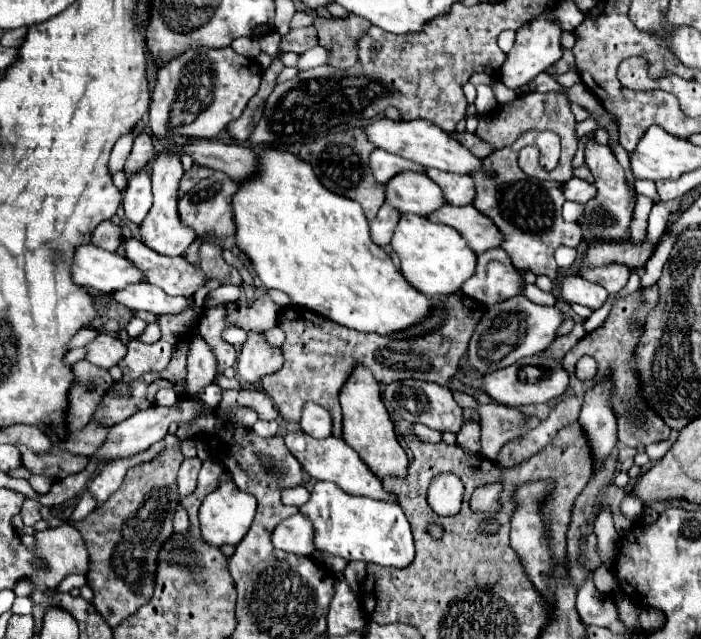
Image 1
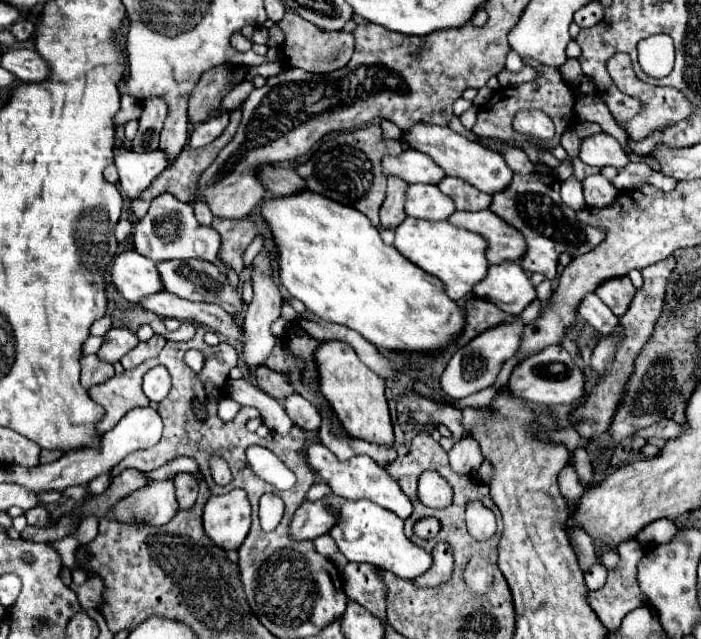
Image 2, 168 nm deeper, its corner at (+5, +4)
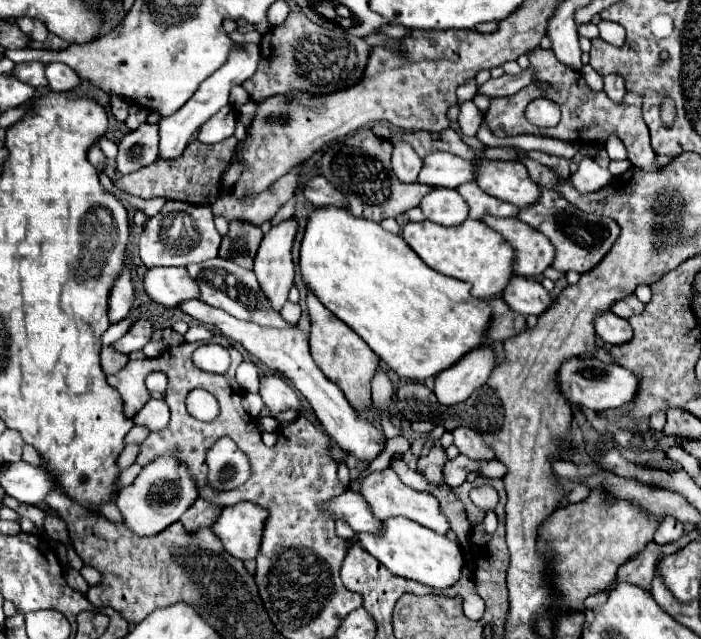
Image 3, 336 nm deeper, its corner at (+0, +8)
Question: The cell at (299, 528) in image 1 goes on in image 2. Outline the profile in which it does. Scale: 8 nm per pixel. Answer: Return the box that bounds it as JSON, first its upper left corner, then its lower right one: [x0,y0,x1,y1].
[289,500,337,540]

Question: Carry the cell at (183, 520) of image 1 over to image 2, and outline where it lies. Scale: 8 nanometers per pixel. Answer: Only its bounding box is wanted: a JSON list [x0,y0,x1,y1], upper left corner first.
[107,480,179,526]

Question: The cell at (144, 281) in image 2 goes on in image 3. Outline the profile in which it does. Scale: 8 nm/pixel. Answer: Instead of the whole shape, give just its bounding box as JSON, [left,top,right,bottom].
[142,266,198,308]

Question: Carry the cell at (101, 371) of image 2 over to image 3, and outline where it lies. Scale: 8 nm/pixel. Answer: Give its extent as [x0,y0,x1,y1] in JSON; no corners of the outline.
[100,346,128,376]

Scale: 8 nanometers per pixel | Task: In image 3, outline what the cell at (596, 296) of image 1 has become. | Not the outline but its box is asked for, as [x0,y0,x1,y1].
[594,310,632,344]

